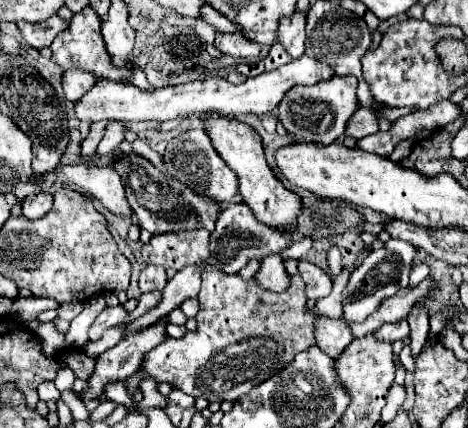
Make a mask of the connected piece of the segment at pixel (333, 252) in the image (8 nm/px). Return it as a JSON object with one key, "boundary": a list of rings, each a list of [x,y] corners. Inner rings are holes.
{"boundary":[[[331,246],[329,252],[327,252],[327,256],[329,256],[329,266],[331,266],[331,278],[335,278],[335,276],[341,272],[341,268],[343,268],[339,248],[337,248],[337,246]]]}

